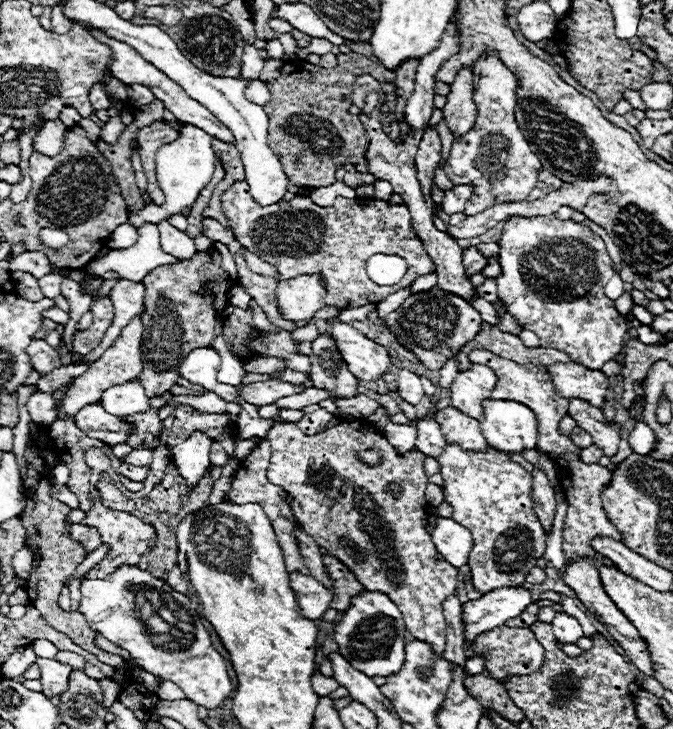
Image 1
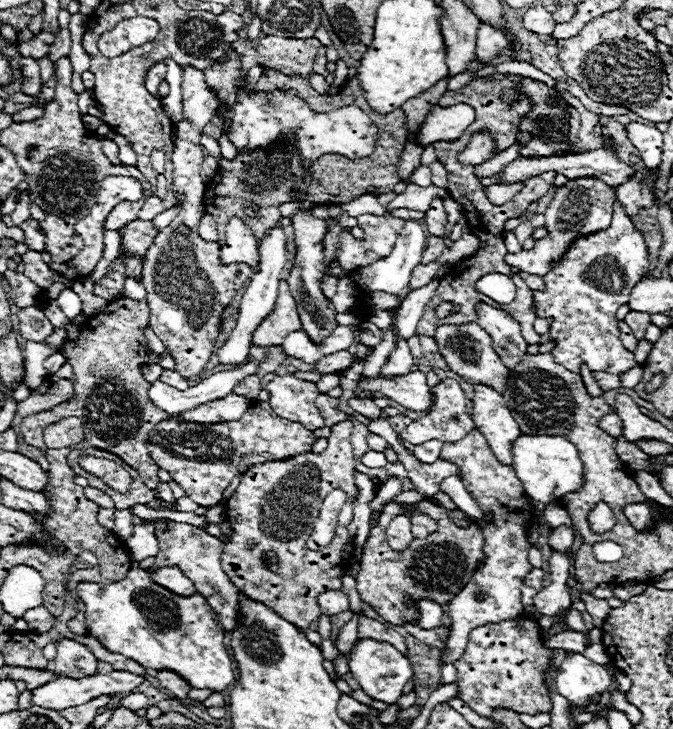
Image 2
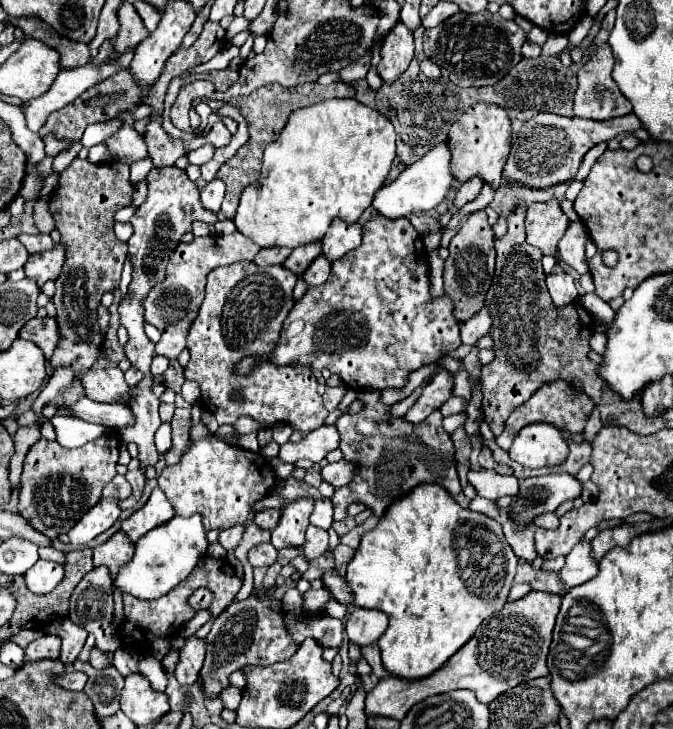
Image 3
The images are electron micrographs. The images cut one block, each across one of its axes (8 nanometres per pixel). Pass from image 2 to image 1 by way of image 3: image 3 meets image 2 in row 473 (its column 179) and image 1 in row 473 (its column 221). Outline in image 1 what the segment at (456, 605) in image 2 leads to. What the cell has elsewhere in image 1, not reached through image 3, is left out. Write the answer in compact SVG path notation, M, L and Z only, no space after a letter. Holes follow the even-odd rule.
M446 444L444 452L436 456L440 474L444 478L444 500L454 508L452 520L468 528L474 536L474 546L468 554L468 566L472 570L472 584L480 594L488 594L504 586L520 586L526 582L526 574L536 560L544 556L546 534L534 512L534 500L530 496L532 476L521 465L510 460L507 454L488 448L486 452L464 450L456 444Z

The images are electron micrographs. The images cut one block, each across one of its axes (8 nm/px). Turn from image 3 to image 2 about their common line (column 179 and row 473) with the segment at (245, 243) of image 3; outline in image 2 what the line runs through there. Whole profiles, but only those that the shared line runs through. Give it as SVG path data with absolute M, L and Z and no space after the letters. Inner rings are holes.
M350 420L332 426L332 436L328 438L328 448L322 454L306 452L306 454L298 454L298 456L292 456L286 460L258 464L258 466L250 468L240 478L240 484L238 484L236 492L232 494L230 502L224 506L226 520L228 520L230 528L234 530L230 544L224 546L224 554L222 554L224 572L246 596L266 602L272 610L282 614L282 618L286 618L288 622L294 622L298 628L310 626L322 614L320 606L318 606L318 594L322 594L322 590L340 590L342 588L342 574L346 572L346 560L344 560L342 552L350 540L348 524L352 522L352 502L358 496L358 488L356 488L356 480L354 480L354 472L356 472L354 462L356 460L354 460L352 444L350 444L352 428L354 426ZM330 488L332 490L342 488L342 490L346 490L346 494L350 494L350 498L346 498L346 504L340 512L340 526L336 528L336 536L334 536L332 544L326 546L322 552L314 552L314 550L306 548L304 542L312 534L314 520L318 518L316 512L320 510L324 496L328 496Z

